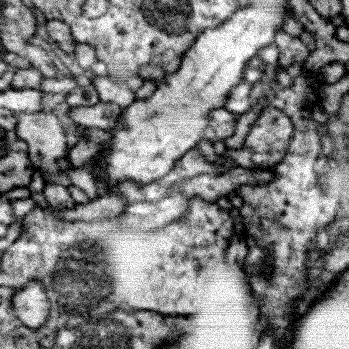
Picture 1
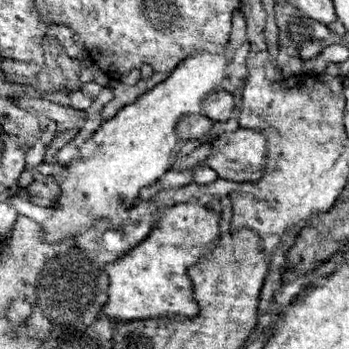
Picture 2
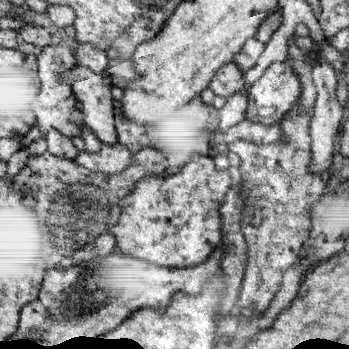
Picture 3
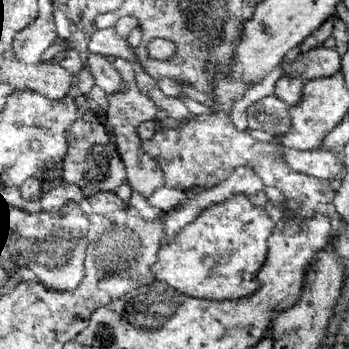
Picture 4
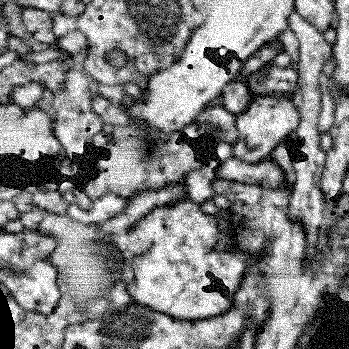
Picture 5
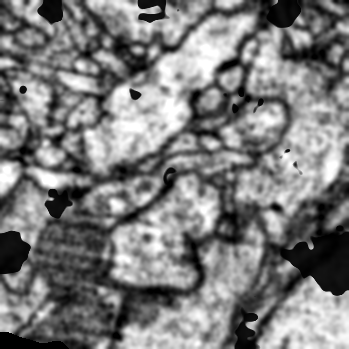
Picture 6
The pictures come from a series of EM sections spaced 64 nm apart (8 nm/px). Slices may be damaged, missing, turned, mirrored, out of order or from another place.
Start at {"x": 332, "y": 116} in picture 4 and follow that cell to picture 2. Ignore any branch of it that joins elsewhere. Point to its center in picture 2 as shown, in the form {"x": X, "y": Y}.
{"x": 239, "y": 157}

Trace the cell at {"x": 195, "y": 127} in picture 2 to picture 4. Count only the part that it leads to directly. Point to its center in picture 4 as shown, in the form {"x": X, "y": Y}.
{"x": 271, "y": 115}

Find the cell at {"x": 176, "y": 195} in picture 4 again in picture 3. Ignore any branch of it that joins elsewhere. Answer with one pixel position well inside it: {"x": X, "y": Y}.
{"x": 112, "y": 160}

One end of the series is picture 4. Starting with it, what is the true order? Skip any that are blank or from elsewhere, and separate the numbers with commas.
4, 5, 3, 1, 6, 2

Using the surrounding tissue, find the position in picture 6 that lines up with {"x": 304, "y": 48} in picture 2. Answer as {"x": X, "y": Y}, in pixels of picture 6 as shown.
{"x": 315, "y": 22}

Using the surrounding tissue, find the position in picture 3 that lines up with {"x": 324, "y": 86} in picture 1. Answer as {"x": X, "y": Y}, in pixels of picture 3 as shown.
{"x": 330, "y": 48}

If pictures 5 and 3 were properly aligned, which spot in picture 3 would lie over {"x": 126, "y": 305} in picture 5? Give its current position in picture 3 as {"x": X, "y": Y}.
{"x": 108, "y": 252}

